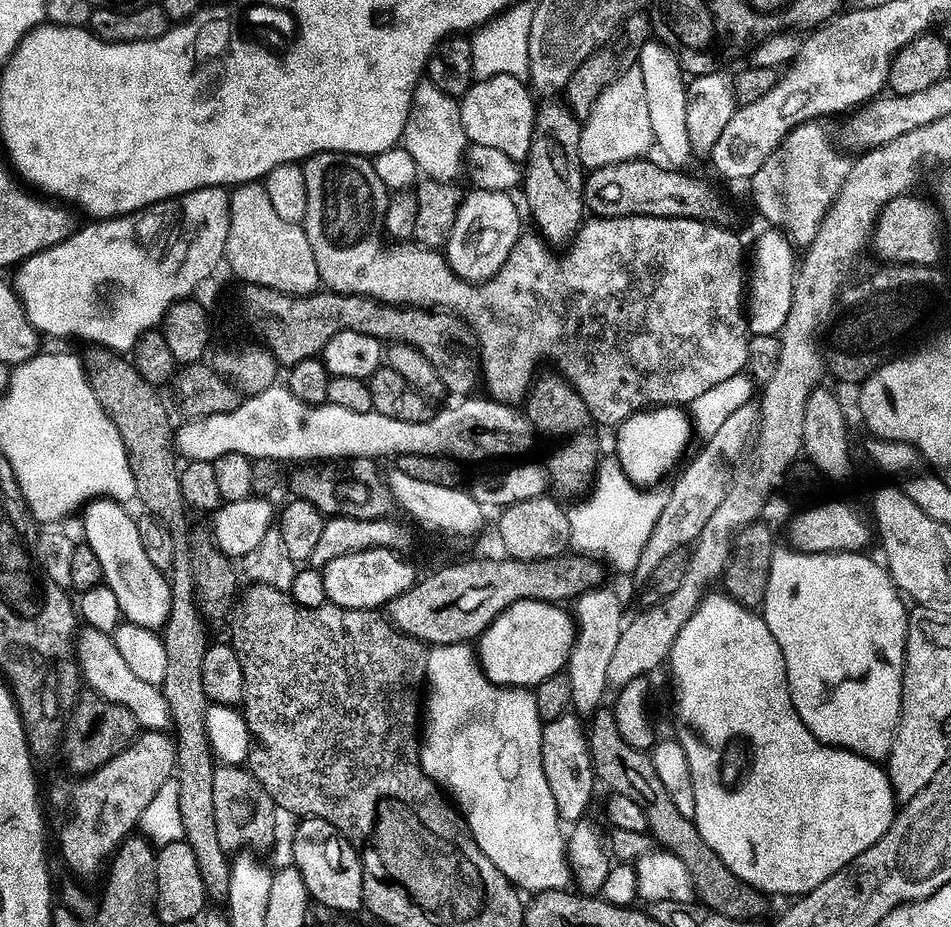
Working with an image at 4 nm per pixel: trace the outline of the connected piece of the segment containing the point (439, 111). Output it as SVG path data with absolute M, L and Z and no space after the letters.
M430 80L423 81L416 88L402 146L414 158L417 169L431 181L455 183L466 168L470 141L462 122L460 105L455 97L442 93Z

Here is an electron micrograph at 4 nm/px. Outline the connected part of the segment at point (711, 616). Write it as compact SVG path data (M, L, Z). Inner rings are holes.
M713 594L705 595L700 609L690 618L690 622L686 622L686 626L682 630L682 634L678 634L678 642L674 642L672 647L672 655L670 657L670 668L672 664L672 684L676 687L676 724L680 727L678 739L681 746L686 750L686 758L690 762L690 774L694 780L694 790L696 791L696 818L695 824L698 831L701 832L702 838L706 840L707 846L714 850L714 853L722 860L722 862L732 871L738 879L750 886L756 888L758 891L767 894L769 897L776 898L776 896L792 896L791 898L799 898L805 896L807 892L818 890L818 886L822 886L822 882L826 882L830 878L834 878L834 874L838 874L846 866L850 866L855 862L859 856L866 854L866 850L870 850L870 846L874 846L886 834L886 830L890 830L890 826L896 821L896 814L898 811L898 801L892 783L888 777L887 771L877 761L868 760L866 757L857 756L853 752L845 751L843 748L832 747L823 744L822 741L816 740L814 734L807 729L803 724L802 718L795 710L794 702L791 700L791 692L788 689L788 671L784 668L786 666L786 658L782 654L782 650L778 646L778 642L774 638L774 634L770 634L770 626L763 618L763 615L757 614L753 609L743 608L738 602L734 602L726 594L719 594L720 596L712 596ZM744 739L746 743L752 747L752 765L748 768L748 773L744 776L744 781L741 782L737 788L731 788L730 785L724 781L724 755L728 752L728 747L731 746L735 740Z

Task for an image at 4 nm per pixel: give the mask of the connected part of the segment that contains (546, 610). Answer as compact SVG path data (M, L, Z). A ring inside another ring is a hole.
M524 600L510 606L478 640L478 663L499 688L535 690L544 680L563 673L575 645L577 623L555 603Z

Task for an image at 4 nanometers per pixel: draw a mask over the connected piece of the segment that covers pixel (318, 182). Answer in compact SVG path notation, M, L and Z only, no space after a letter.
M319 152L303 161L308 209L302 223L306 238L310 242L310 250L314 250L314 262L318 262L320 276L336 276L336 256L332 256L332 248L340 244L340 252L348 252L348 248L360 248L357 241L364 241L364 233L377 232L385 235L384 216L387 214L390 193L388 187L378 178L375 163L366 156L352 156L349 152Z

